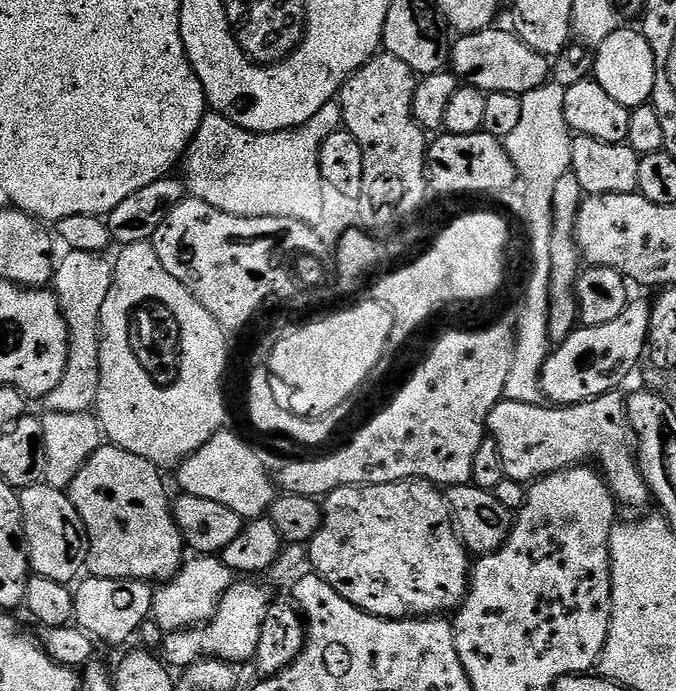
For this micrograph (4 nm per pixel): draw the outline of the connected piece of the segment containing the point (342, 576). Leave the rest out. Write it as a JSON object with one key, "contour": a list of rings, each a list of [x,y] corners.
{"contour":[[[399,480],[389,484],[355,484],[328,493],[322,504],[320,529],[318,534],[314,534],[314,538],[308,541],[306,551],[311,571],[326,582],[330,582],[330,586],[334,586],[334,590],[338,590],[338,594],[342,594],[342,598],[346,598],[346,602],[358,606],[363,612],[369,612],[387,620],[436,618],[441,614],[448,614],[448,611],[451,613],[453,610],[459,609],[468,594],[470,553],[456,533],[456,525],[447,495],[437,485],[431,484],[429,480]]]}

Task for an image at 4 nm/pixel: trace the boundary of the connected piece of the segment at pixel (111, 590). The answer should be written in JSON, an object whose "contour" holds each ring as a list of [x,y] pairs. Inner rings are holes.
{"contour":[[[85,577],[85,580],[78,588],[75,589],[75,623],[77,627],[86,630],[102,644],[110,644],[118,646],[126,643],[131,637],[139,631],[141,625],[149,619],[152,613],[152,604],[155,598],[155,591],[153,587],[143,580],[118,580],[118,579],[102,579],[98,577]]]}

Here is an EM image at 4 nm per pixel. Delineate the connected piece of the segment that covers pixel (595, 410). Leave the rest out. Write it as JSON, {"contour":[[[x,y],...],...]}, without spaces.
{"contour":[[[619,391],[607,392],[596,400],[548,408],[544,408],[543,403],[498,401],[488,415],[487,431],[491,439],[498,442],[505,477],[527,485],[563,468],[595,462],[602,469],[613,496],[623,507],[624,504],[628,508],[646,507],[648,500],[650,504],[650,493],[646,478],[640,472],[636,431],[628,417],[625,397],[620,395]]]}

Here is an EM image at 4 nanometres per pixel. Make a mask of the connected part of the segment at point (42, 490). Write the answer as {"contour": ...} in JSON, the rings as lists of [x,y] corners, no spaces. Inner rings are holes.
{"contour":[[[45,482],[19,489],[20,505],[24,514],[24,538],[31,571],[42,578],[71,585],[88,562],[88,527],[82,522],[67,491],[52,488]]]}

